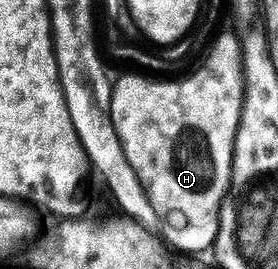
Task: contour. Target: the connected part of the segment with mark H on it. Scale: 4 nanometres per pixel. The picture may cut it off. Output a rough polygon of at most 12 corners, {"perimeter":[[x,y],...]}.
{"perimeter":[[221,32],[184,83],[121,76],[111,122],[170,249],[213,247],[245,97]]}

